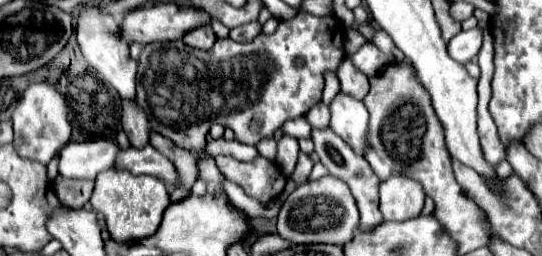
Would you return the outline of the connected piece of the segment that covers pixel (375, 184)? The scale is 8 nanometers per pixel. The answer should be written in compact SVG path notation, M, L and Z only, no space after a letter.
M313 129L313 143L315 143L315 153L319 155L321 163L329 169L329 173L341 181L345 181L357 201L359 213L361 213L361 231L371 231L377 225L383 223L383 217L379 213L379 179L373 172L368 161L359 157L341 137L337 137L331 129Z

